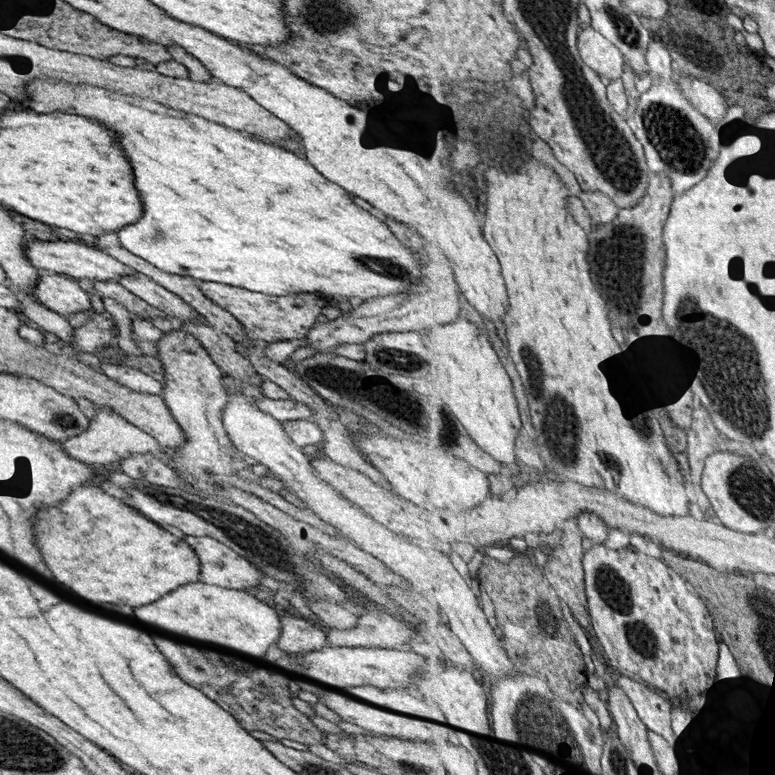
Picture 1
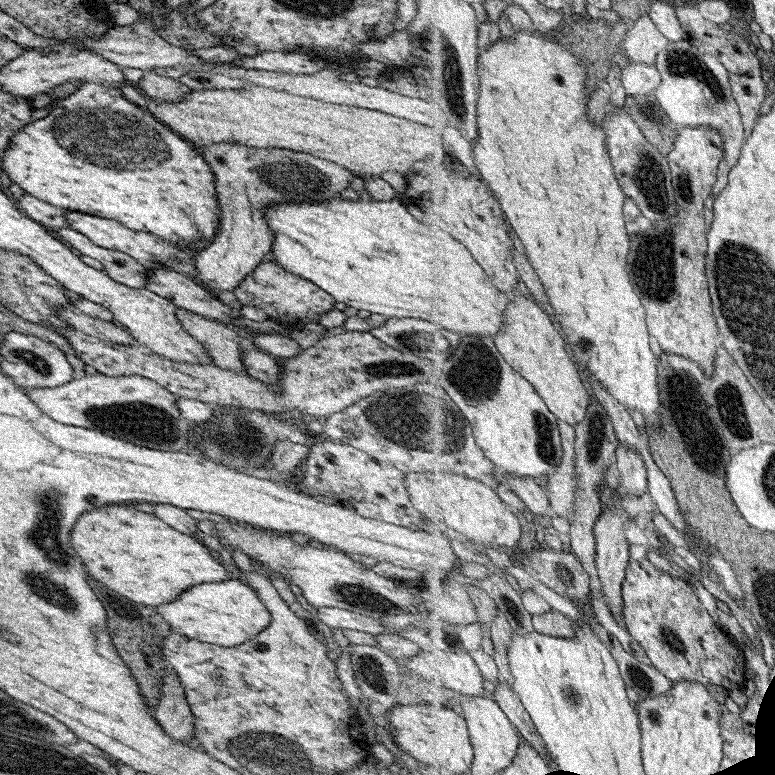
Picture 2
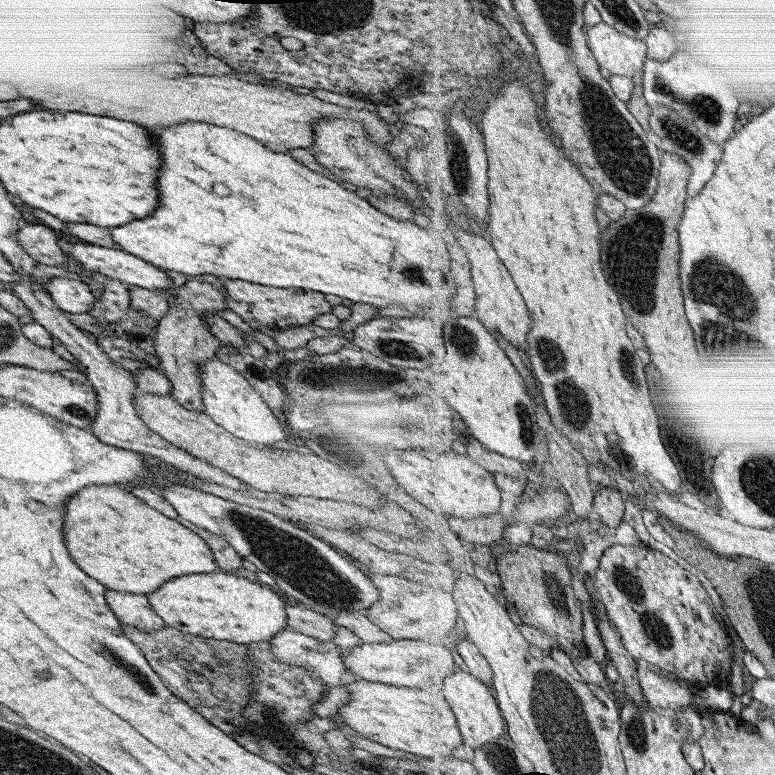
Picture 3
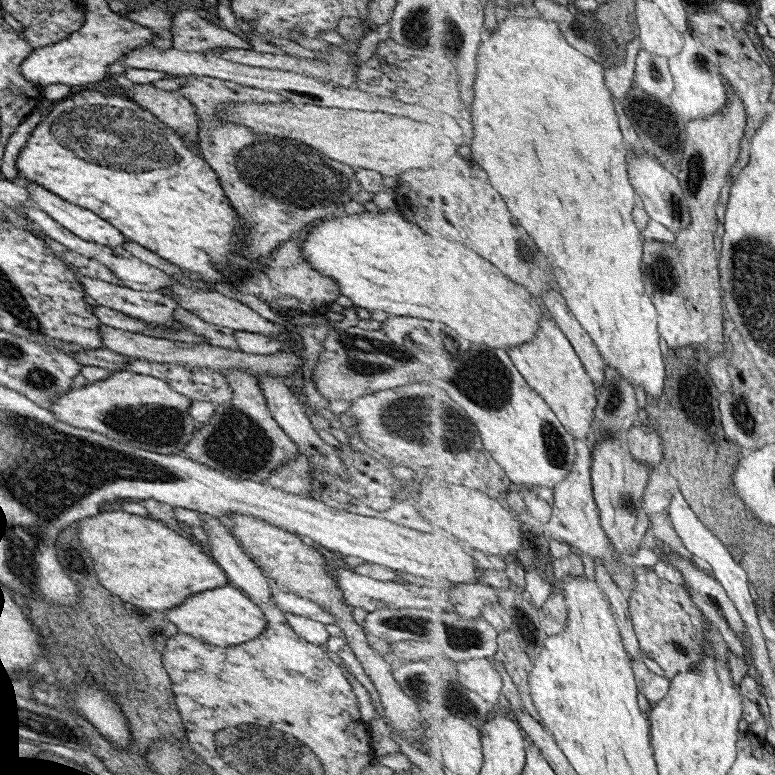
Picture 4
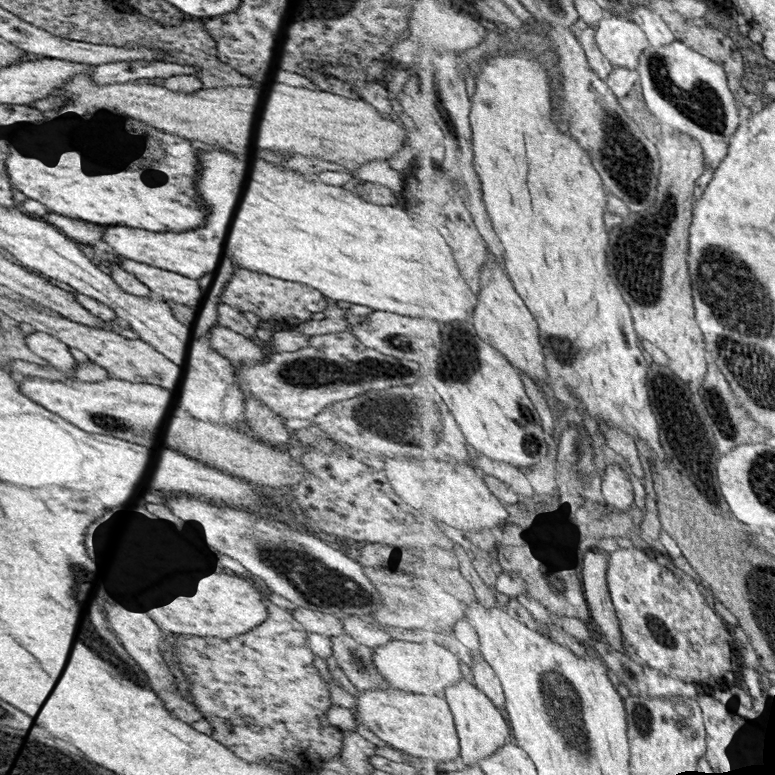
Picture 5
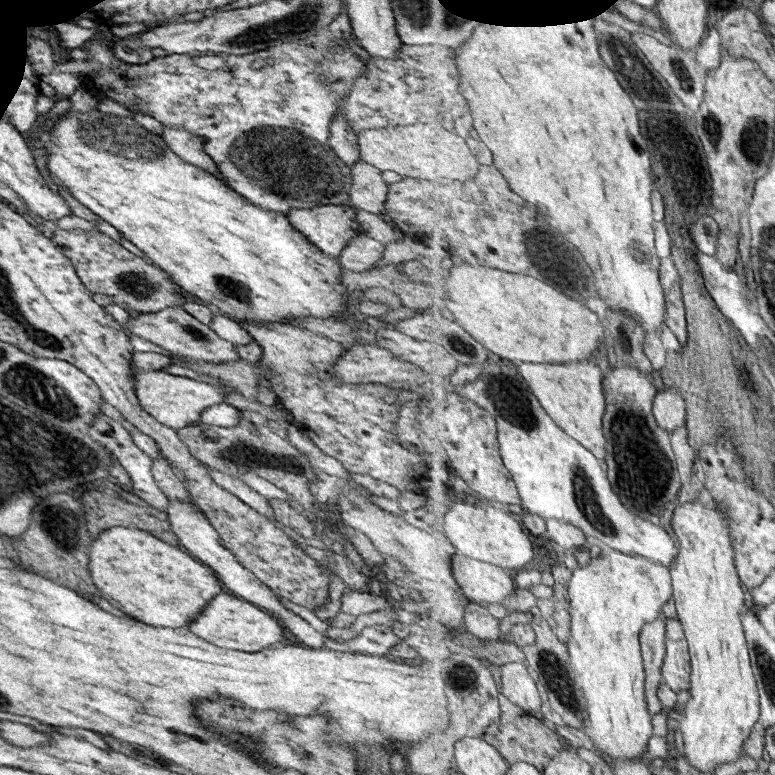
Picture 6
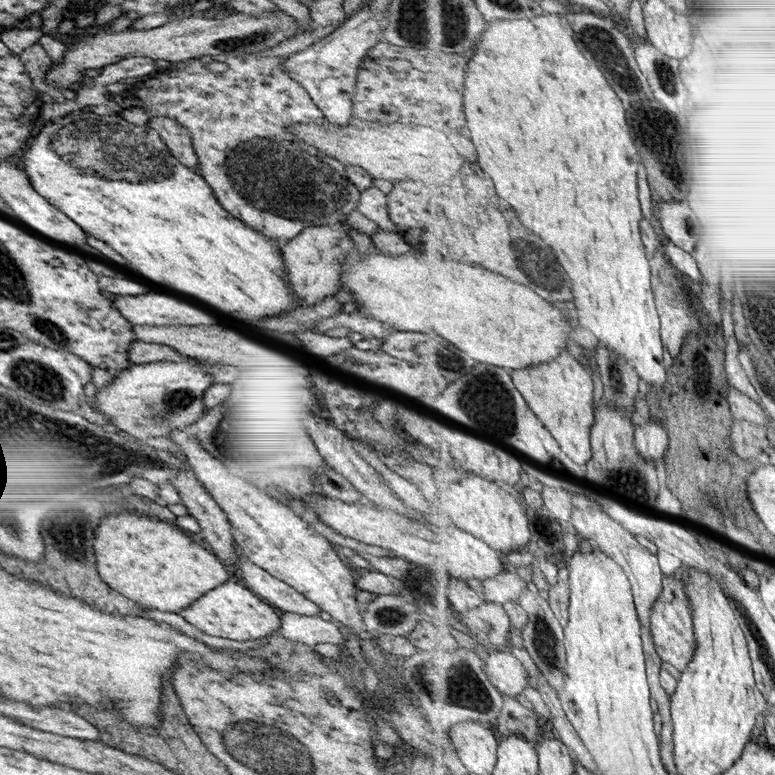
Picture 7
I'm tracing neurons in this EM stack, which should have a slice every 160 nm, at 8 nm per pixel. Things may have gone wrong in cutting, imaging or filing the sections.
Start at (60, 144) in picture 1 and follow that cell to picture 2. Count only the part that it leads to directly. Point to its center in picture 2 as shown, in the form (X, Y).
(70, 159)

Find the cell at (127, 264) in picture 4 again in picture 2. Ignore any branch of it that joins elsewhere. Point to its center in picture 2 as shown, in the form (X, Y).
(118, 266)

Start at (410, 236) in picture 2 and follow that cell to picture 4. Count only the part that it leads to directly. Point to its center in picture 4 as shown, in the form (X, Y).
(381, 262)

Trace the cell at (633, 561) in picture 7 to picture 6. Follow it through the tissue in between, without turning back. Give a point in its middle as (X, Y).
(655, 634)

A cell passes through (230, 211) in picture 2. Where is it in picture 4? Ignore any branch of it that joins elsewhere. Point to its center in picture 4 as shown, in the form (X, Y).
(278, 185)

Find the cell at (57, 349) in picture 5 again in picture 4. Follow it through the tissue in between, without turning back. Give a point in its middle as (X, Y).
(39, 373)

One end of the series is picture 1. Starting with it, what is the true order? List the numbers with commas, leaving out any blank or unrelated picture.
1, 3, 5, 2, 4, 7, 6

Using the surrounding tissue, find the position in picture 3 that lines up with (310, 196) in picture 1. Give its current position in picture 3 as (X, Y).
(312, 192)

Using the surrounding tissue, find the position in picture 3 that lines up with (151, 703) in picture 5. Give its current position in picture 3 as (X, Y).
(161, 707)

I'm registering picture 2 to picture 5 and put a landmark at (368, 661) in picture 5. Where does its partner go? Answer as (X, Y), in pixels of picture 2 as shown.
(378, 665)

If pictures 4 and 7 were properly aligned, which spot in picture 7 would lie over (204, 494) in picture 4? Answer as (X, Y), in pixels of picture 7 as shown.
(209, 483)

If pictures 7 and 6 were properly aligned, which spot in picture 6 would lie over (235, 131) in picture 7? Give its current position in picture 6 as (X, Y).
(238, 124)

